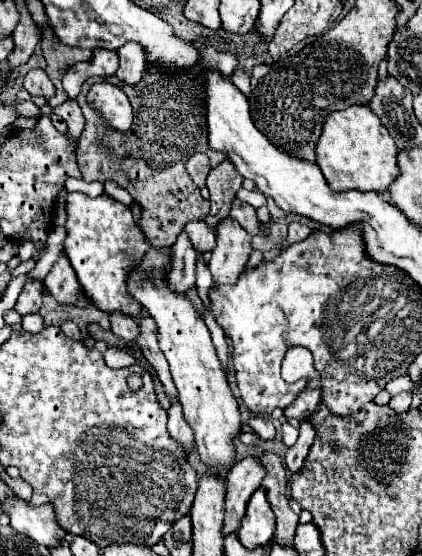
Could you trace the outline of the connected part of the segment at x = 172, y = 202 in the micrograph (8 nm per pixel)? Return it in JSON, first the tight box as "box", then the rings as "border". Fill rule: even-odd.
{"box":[78,43,238,247],"border":[[[192,43],[192,45],[196,47],[200,59],[190,69],[178,69],[178,67],[166,69],[166,67],[154,65],[152,69],[146,69],[138,87],[120,83],[120,79],[116,75],[110,77],[112,83],[118,81],[118,85],[126,91],[126,95],[134,107],[134,131],[132,131],[132,135],[124,135],[124,143],[104,143],[104,139],[108,135],[82,135],[82,141],[88,141],[88,143],[78,143],[78,163],[80,163],[82,177],[86,181],[100,181],[100,183],[106,179],[112,179],[118,185],[122,185],[124,189],[128,189],[130,195],[134,195],[134,201],[140,203],[140,207],[142,207],[140,227],[154,247],[174,245],[178,233],[184,229],[184,225],[188,221],[204,219],[208,215],[208,201],[202,199],[200,189],[194,185],[194,181],[184,169],[188,157],[198,151],[206,153],[210,157],[212,167],[216,167],[218,163],[222,163],[226,159],[222,155],[222,151],[210,151],[210,145],[206,143],[204,83],[206,83],[206,73],[210,73],[210,71],[218,71],[218,73],[222,73],[224,79],[228,79],[232,75],[232,71],[238,67],[238,55],[216,51],[214,47],[202,47],[202,43]]]}

